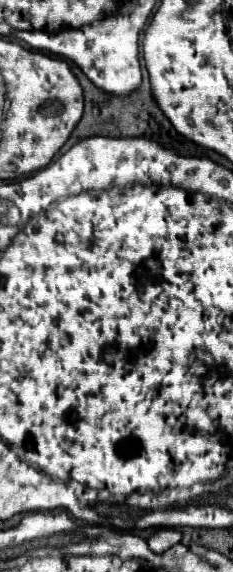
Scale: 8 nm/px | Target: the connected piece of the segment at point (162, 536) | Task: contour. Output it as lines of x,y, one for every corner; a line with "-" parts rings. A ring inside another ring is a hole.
161,528
161,530
157,530
147,542
149,542
149,548
151,548
155,554
161,554
161,552
169,550
171,546
179,544
181,538
183,538
181,530
177,530
177,528

